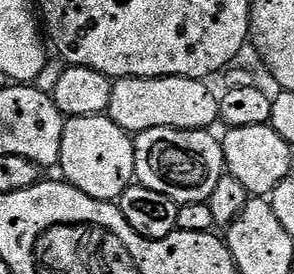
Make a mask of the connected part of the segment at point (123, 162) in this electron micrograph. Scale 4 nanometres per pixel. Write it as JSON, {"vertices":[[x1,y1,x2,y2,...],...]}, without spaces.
{"vertices":[[107,115,71,117,65,122,60,176,91,199,116,202,135,181,134,138]]}

